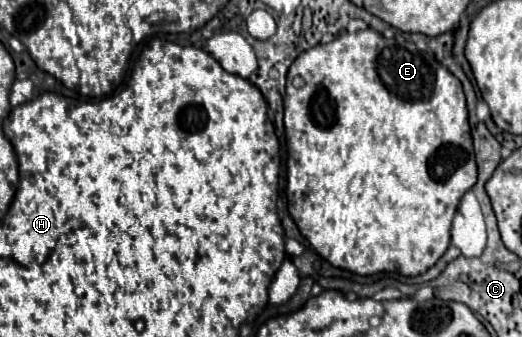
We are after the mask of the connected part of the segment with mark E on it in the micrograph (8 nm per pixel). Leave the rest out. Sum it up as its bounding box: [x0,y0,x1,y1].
[284,29,477,277]

